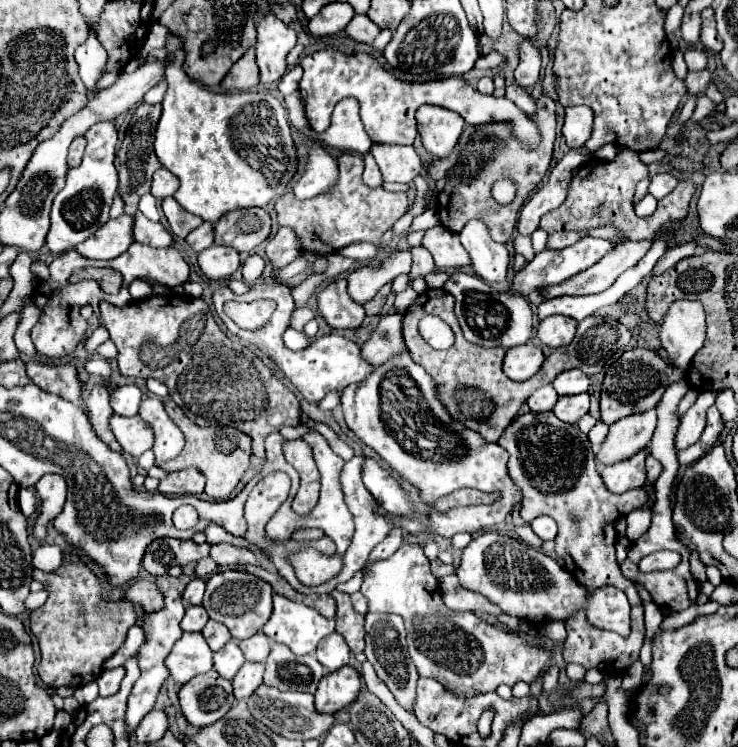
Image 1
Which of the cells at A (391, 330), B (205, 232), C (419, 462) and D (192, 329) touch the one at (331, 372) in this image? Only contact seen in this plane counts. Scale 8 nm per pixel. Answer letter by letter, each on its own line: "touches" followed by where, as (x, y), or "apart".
A: touches (366, 359)
B: apart
C: touches (359, 382)
D: touches (243, 342)

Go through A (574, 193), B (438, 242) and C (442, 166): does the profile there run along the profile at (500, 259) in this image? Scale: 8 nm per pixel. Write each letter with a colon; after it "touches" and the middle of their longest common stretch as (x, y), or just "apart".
A: apart
B: touches (464, 249)
C: touches (487, 229)

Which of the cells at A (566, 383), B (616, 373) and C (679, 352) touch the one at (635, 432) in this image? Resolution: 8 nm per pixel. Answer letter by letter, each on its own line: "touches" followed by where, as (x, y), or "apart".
A: apart
B: touches (633, 413)
C: apart

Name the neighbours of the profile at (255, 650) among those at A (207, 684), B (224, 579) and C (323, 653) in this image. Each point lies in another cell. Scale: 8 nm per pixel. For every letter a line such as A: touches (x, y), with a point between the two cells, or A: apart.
A: apart
B: touches (250, 636)
C: apart

